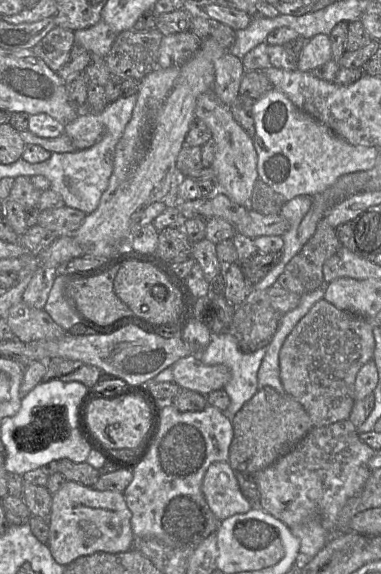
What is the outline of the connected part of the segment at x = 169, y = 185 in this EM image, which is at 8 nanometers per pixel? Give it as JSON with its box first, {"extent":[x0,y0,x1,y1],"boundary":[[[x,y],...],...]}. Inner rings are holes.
{"extent":[72,38,226,266],"boundary":[[[214,38],[202,40],[198,51],[187,62],[170,68],[155,68],[147,74],[140,83],[137,101],[129,123],[115,147],[113,172],[109,183],[103,192],[98,207],[86,214],[77,230],[72,233],[73,239],[86,248],[85,254],[105,256],[105,260],[97,265],[102,266],[129,247],[130,226],[136,222],[136,214],[149,204],[156,201],[178,202],[176,186],[179,180],[176,160],[195,116],[196,101],[200,94],[212,90],[215,80],[215,62],[226,53]]]}

